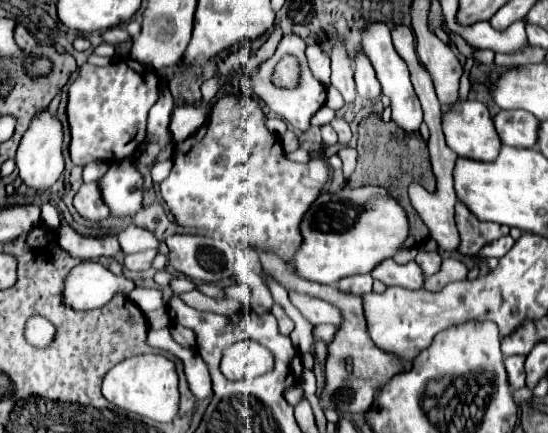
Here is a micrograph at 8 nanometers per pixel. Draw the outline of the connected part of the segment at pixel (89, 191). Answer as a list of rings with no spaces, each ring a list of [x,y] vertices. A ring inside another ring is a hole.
[[[83,184],[73,198],[73,206],[89,222],[103,222],[109,218],[109,208],[103,204],[95,184]]]

